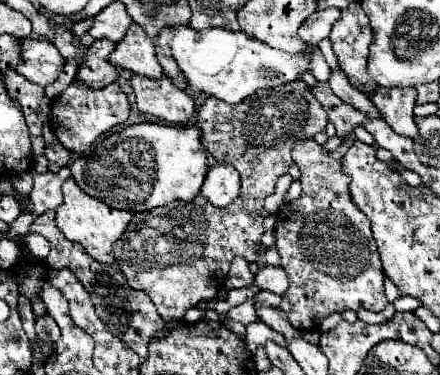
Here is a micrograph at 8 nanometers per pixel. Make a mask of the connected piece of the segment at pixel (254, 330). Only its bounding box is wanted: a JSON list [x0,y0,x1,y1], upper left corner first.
[246,321,288,352]

